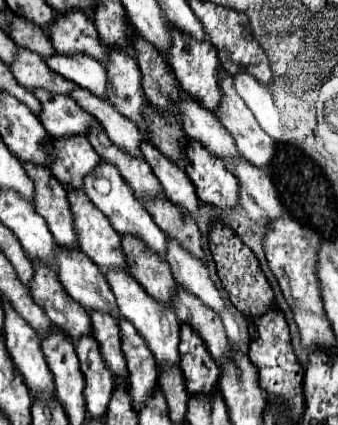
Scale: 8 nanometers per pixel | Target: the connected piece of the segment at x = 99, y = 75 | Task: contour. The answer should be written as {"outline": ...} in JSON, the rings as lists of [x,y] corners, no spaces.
{"outline":[[[53,54],[51,58],[45,60],[51,70],[61,74],[63,78],[75,82],[81,88],[91,90],[97,96],[105,98],[105,88],[107,88],[107,76],[105,68],[101,62],[87,54]]]}

